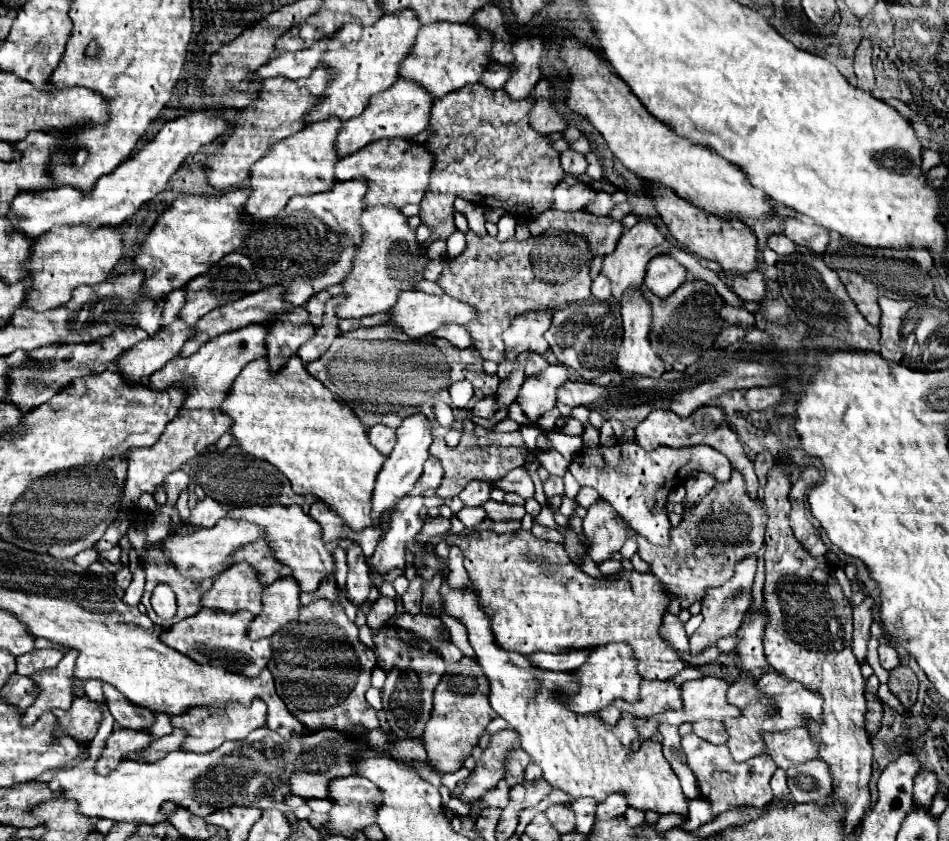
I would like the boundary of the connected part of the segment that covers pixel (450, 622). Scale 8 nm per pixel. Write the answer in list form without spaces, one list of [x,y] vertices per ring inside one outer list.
[[[444,611],[440,615],[440,619],[444,621],[444,625],[452,637],[452,643],[462,651],[462,655],[476,659],[476,653],[468,643],[468,631],[464,629],[464,625],[460,625],[460,621],[456,621],[456,617],[448,617],[448,613],[444,613]]]

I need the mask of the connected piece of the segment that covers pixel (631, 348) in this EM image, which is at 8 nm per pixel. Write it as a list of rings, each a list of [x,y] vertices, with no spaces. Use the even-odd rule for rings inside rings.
[[[628,289],[628,293],[624,293],[620,305],[622,305],[622,319],[624,319],[624,337],[622,337],[622,345],[620,345],[618,361],[616,361],[618,371],[620,371],[624,377],[634,377],[634,375],[654,377],[654,379],[662,377],[662,373],[666,371],[666,369],[664,369],[664,363],[662,363],[662,359],[652,351],[652,347],[650,347],[650,343],[648,343],[650,321],[652,321],[650,303],[644,301],[644,295],[642,295],[640,289]]]

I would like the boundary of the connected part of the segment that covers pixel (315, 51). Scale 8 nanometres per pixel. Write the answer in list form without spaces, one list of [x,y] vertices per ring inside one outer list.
[[[322,39],[322,41],[316,41],[312,47],[302,49],[302,51],[296,51],[296,53],[272,55],[268,59],[268,63],[264,63],[256,71],[256,77],[260,81],[262,79],[268,79],[268,77],[278,77],[278,75],[288,77],[292,81],[302,79],[302,77],[310,75],[318,67],[320,55],[326,51],[326,45],[328,45],[328,39]]]

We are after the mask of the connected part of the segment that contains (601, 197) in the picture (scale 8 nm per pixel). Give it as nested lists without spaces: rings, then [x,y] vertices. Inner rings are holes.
[[[598,193],[598,197],[594,201],[590,201],[586,205],[586,213],[592,213],[592,215],[608,215],[608,211],[614,207],[612,203],[612,193]]]

